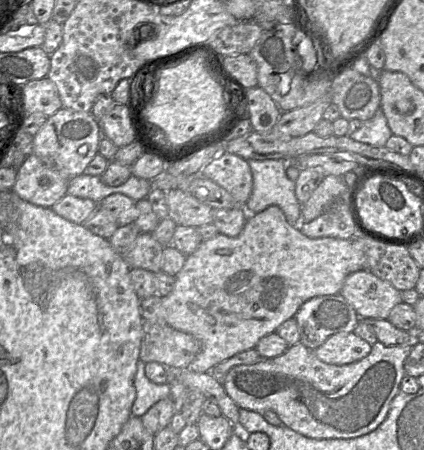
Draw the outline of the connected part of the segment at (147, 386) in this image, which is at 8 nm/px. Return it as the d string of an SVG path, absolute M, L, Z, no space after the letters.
M140 359L137 362L137 371L134 377L136 397L131 407L133 416L141 417L156 402L168 398L170 387L167 383L155 384L145 375L145 363Z

